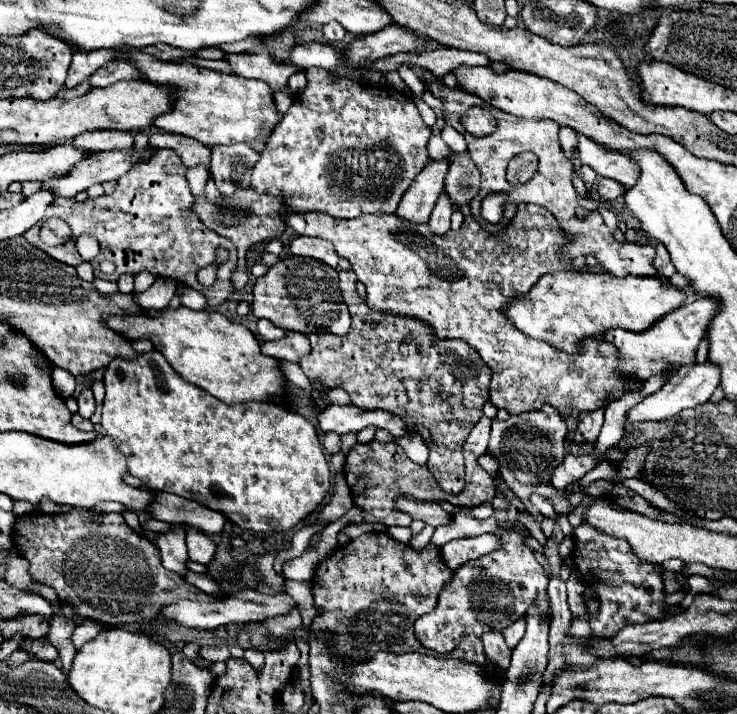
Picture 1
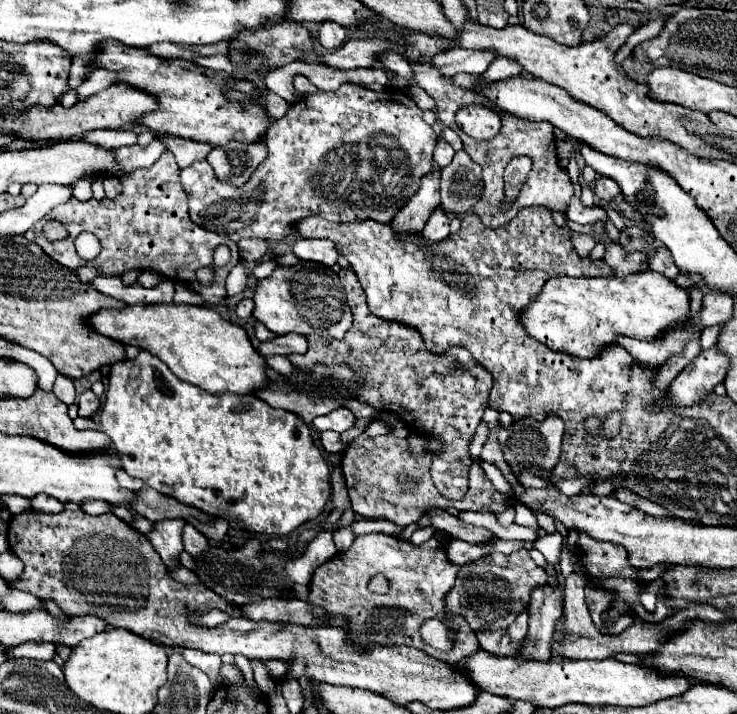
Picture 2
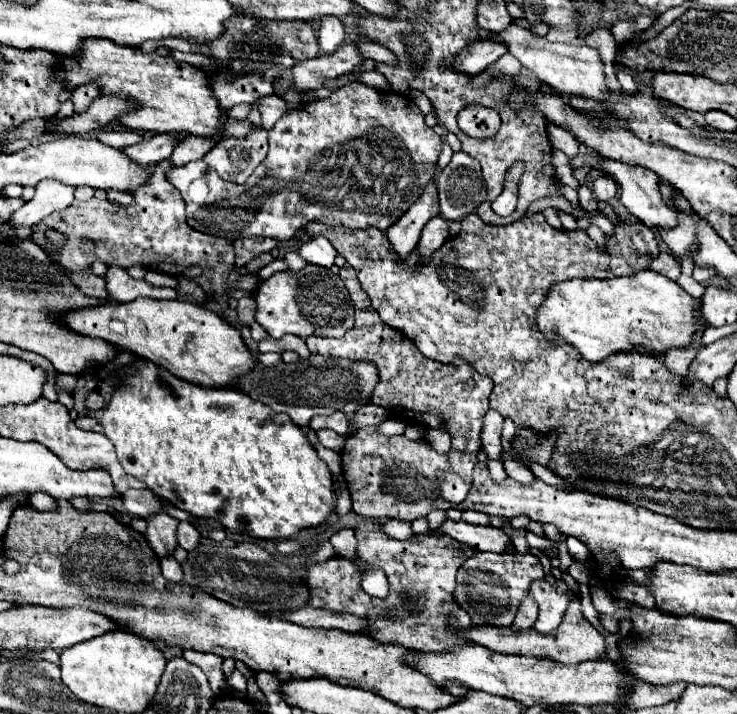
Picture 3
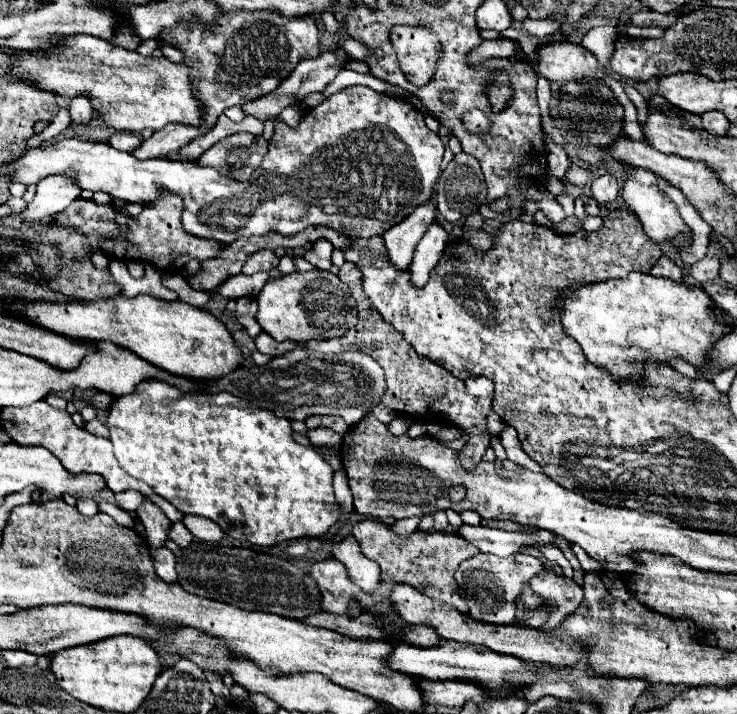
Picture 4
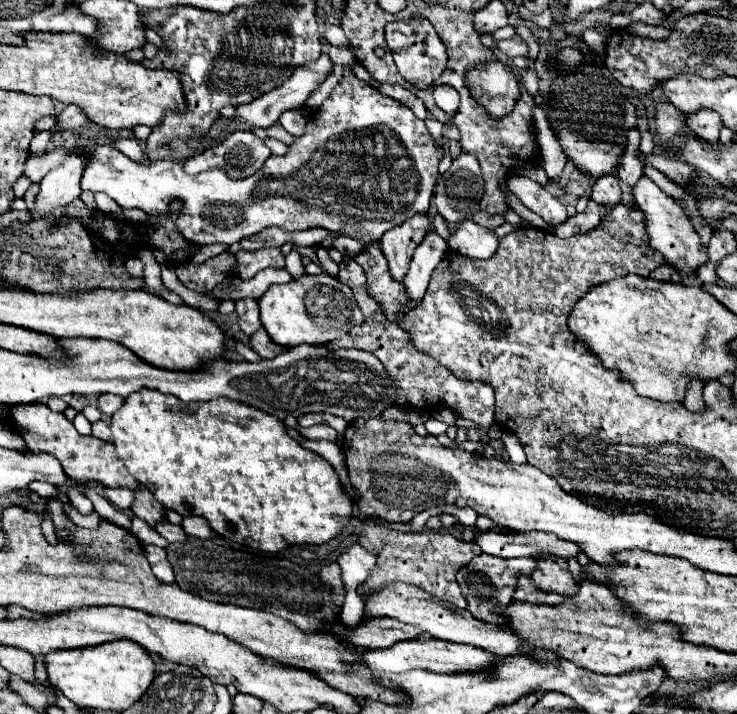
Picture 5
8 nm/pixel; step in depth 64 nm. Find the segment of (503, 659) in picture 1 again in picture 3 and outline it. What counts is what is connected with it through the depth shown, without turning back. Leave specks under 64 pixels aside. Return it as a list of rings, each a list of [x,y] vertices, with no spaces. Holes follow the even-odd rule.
[[[564,574],[564,582],[568,584],[568,590],[572,592],[568,610],[564,614],[564,620],[552,636],[540,636],[536,632],[516,632],[512,626],[508,628],[496,628],[496,626],[472,626],[468,632],[468,640],[474,640],[476,644],[500,652],[500,654],[524,654],[524,656],[536,656],[536,658],[550,658],[560,664],[580,664],[586,660],[600,660],[606,658],[606,638],[586,620],[582,614],[582,596],[580,596],[580,584],[570,576]]]

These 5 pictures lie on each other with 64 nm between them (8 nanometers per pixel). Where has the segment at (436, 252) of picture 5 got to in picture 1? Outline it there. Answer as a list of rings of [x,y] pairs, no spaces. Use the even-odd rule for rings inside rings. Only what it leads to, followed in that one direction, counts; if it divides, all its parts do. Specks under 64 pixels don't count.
[[[442,192],[436,206],[434,206],[434,210],[432,210],[432,216],[428,220],[434,234],[442,234],[442,232],[450,230],[452,212],[454,212],[454,204],[450,202],[450,196],[446,192]]]

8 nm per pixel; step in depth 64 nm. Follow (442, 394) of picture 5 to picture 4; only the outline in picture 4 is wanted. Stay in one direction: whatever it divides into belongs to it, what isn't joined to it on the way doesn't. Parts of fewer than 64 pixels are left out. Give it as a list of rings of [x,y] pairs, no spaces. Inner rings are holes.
[[[344,262],[340,268],[340,280],[350,286],[352,296],[358,306],[358,324],[348,330],[342,338],[328,338],[328,340],[308,340],[304,346],[316,352],[364,352],[372,356],[386,374],[386,392],[382,394],[382,404],[390,410],[394,410],[402,418],[414,418],[422,424],[428,422],[450,422],[448,426],[454,426],[460,430],[462,436],[468,436],[466,446],[458,452],[458,462],[472,470],[480,460],[484,450],[490,446],[490,436],[486,430],[486,416],[492,410],[492,392],[494,384],[492,380],[484,376],[468,376],[464,380],[456,378],[446,368],[440,368],[438,364],[430,362],[428,358],[416,354],[412,344],[408,344],[400,332],[396,332],[388,322],[382,320],[382,316],[372,308],[372,302],[362,290],[362,276],[354,268],[352,262]]]

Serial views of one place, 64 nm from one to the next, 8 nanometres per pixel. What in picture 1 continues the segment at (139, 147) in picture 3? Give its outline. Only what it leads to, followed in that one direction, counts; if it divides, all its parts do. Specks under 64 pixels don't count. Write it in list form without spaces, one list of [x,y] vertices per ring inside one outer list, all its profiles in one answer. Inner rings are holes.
[[[130,148],[128,152],[124,150],[92,152],[84,156],[84,160],[80,160],[70,172],[44,180],[42,188],[50,190],[58,198],[72,198],[76,196],[76,192],[88,190],[94,184],[102,184],[106,180],[118,180],[122,174],[128,172],[128,168],[134,162],[148,160],[148,154],[152,154],[152,150],[136,152],[134,148]]]

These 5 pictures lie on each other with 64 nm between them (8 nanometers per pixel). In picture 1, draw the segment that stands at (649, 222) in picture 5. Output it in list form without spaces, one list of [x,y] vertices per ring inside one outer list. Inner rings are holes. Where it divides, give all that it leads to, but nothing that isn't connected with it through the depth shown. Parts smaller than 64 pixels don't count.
[[[576,132],[576,138],[578,138],[576,154],[582,164],[588,164],[604,178],[612,178],[618,180],[620,184],[626,184],[626,188],[630,188],[636,182],[636,166],[628,160],[628,156],[610,150],[580,132]]]

